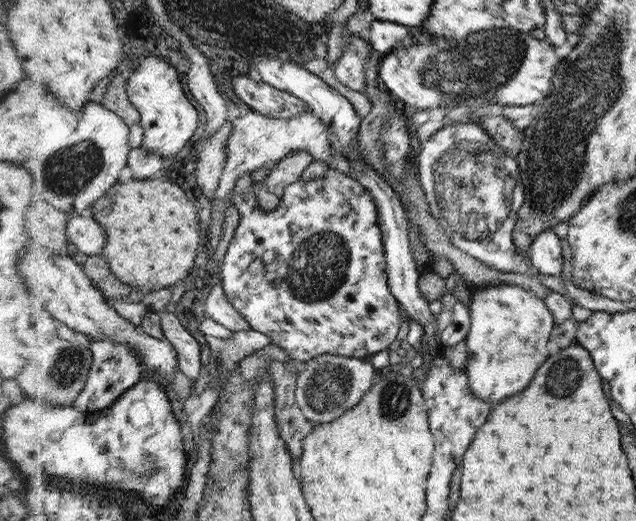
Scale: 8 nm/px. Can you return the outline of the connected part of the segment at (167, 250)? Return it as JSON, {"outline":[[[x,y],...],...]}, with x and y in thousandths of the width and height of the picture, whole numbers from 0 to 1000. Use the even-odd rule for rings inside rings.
{"outline":[[[258,338],[233,345],[211,342],[203,349],[187,349],[148,393],[143,409],[168,441],[170,464],[162,480],[182,526],[209,557],[225,560],[250,559],[289,537],[307,512],[313,474],[316,474],[316,420],[313,401],[294,378],[291,363]]]}

